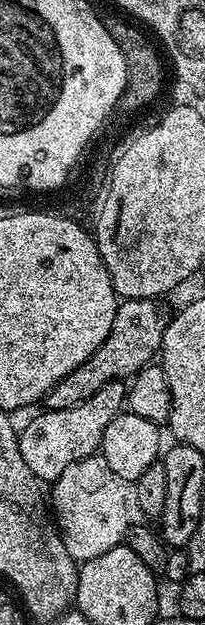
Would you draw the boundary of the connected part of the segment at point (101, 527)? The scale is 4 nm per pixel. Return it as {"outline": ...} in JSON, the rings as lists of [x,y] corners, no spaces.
{"outline":[[[97,453],[74,462],[53,480],[51,487],[50,507],[54,522],[66,551],[76,562],[100,557],[125,540],[130,518],[126,495],[122,489],[124,485],[106,465],[103,455]]]}

